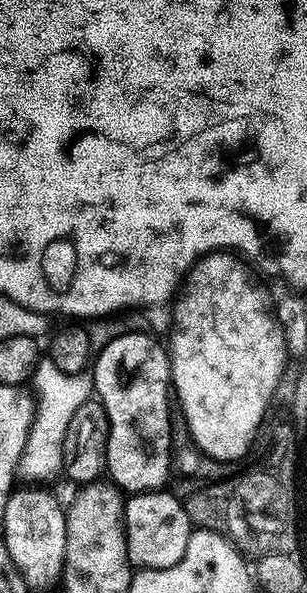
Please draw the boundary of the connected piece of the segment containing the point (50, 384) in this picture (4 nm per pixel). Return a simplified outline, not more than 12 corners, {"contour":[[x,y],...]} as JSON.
{"contour":[[35,371],[35,422],[19,474],[64,473],[69,435],[92,397],[86,373]]}

